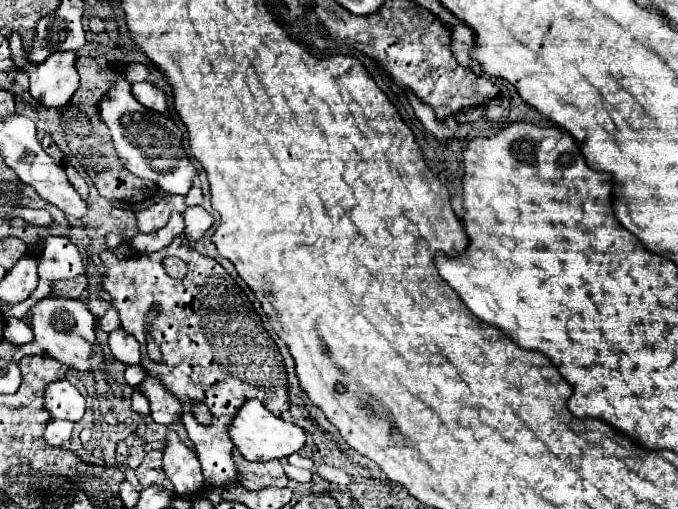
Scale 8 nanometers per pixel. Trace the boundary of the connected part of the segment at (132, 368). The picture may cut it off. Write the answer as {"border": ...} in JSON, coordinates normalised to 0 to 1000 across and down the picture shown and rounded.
{"border":[[[189,717],[189,721],[186,721],[186,749],[189,749],[189,756],[201,760],[201,756],[206,756],[212,745],[215,745],[215,729],[212,729],[209,717]]]}

